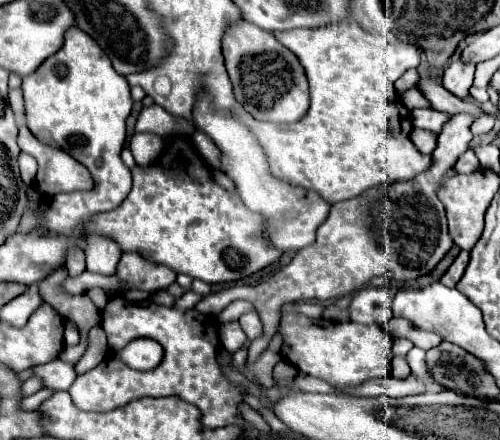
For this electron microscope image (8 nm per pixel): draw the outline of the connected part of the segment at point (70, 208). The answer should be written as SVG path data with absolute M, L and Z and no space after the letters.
M74 26L66 32L64 46L56 54L46 58L32 74L22 78L22 92L24 92L24 110L26 110L28 130L40 142L50 144L50 146L54 144L56 148L62 148L64 152L72 154L72 158L76 158L80 164L84 164L88 168L88 172L94 178L94 185L88 191L62 193L54 196L48 210L42 214L33 213L27 207L19 224L20 232L27 234L33 230L33 218L37 218L38 224L42 218L42 224L50 232L56 232L56 234L62 234L68 238L80 238L80 234L86 234L84 226L92 220L92 216L116 208L126 198L126 194L132 186L130 170L126 168L126 164L120 158L120 150L126 140L126 118L132 110L130 86L128 86L126 78L120 76L112 68L104 50L100 50L100 46L96 42L92 42L92 38L88 38L88 34L84 34L80 28Z

